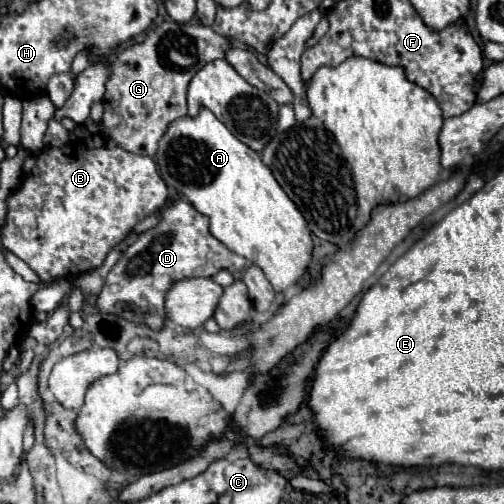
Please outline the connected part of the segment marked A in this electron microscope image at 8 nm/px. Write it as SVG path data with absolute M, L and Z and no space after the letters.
M202 108L196 118L184 116L176 120L176 124L172 124L172 128L168 128L164 138L160 140L156 162L164 182L174 186L190 200L190 204L198 212L210 218L212 236L232 252L244 256L250 264L258 266L276 292L284 292L288 286L298 284L300 278L308 272L312 264L314 242L304 216L280 188L270 168L260 160L260 154L240 142L212 112Z

